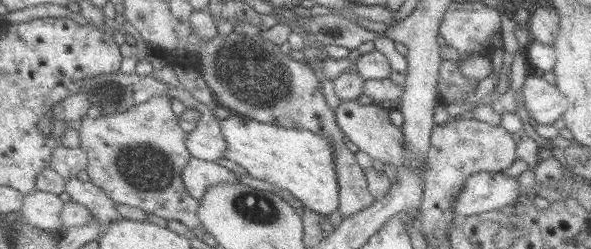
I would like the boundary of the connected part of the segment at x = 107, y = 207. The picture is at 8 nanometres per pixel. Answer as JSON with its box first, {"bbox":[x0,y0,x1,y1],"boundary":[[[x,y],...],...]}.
{"bbox":[65,178,125,228],"boundary":[[[77,178],[66,180],[65,192],[71,200],[88,207],[104,228],[125,218],[117,211],[116,203],[105,193],[105,190],[90,179],[89,181],[81,181]]]}

